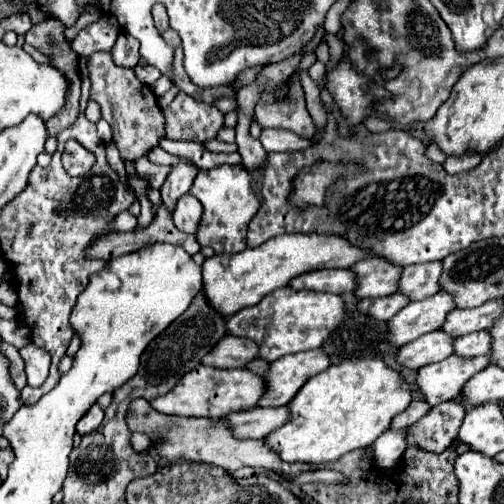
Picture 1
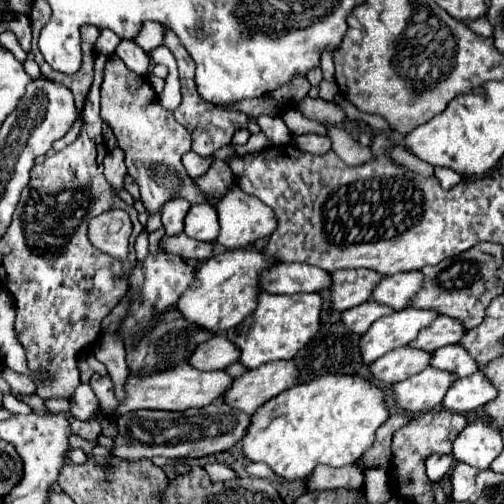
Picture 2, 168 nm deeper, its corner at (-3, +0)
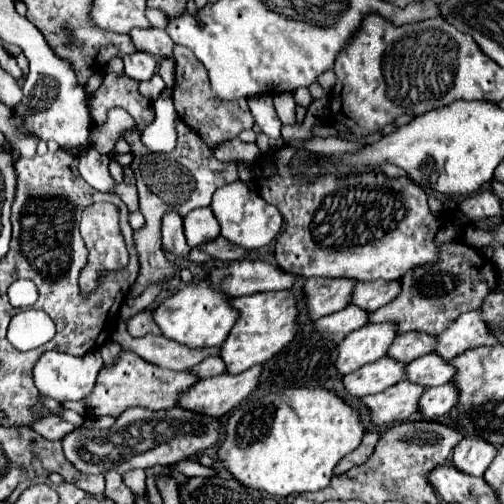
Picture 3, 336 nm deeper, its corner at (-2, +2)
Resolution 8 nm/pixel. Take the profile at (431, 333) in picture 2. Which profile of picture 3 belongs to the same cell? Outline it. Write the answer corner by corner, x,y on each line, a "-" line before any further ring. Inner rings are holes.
404,332
392,342
388,356
408,364
424,354
430,354
430,350
434,350
434,336
426,336
426,332

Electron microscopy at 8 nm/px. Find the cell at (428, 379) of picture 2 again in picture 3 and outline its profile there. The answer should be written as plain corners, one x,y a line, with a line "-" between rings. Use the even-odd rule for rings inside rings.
402,380
384,392
364,396
362,402
370,408
372,420
376,424
392,424
392,422
404,422
414,412
418,412
418,400
422,398
422,392
426,388
418,382

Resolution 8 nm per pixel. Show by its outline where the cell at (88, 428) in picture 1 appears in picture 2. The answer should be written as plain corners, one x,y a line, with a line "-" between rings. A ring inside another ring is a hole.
85,382
77,386
73,396
69,398
69,404
71,404
71,412
79,420
87,420
99,412
99,400
95,398
95,392
91,390
91,386

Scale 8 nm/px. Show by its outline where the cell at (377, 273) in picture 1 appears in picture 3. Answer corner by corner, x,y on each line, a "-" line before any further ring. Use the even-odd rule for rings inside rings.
318,276
306,280
304,294
312,320
346,308
350,304
350,292
354,292
354,280
334,280

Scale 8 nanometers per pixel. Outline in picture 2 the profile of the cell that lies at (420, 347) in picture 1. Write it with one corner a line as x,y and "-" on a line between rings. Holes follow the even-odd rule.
403,346
369,364
369,372
383,384
397,384
413,374
419,374
419,370
425,370
429,366
429,360
431,354
425,350

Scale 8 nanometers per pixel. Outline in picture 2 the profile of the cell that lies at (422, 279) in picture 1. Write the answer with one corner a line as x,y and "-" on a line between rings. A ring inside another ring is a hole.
411,272
411,274
395,274
395,278
383,278
379,286
375,286
371,300
391,306
393,310
401,310
407,306
411,294
419,290
423,282
421,272

